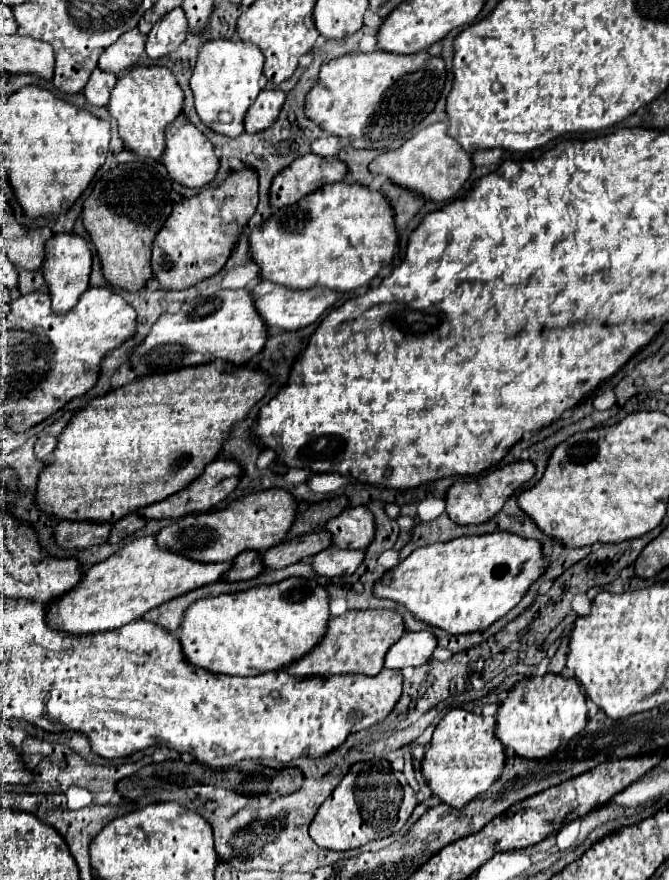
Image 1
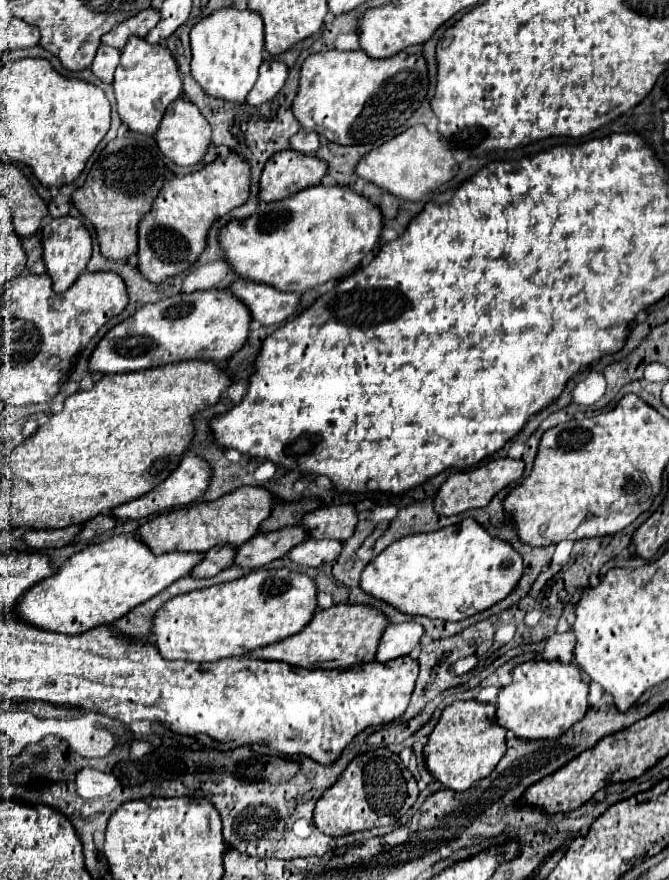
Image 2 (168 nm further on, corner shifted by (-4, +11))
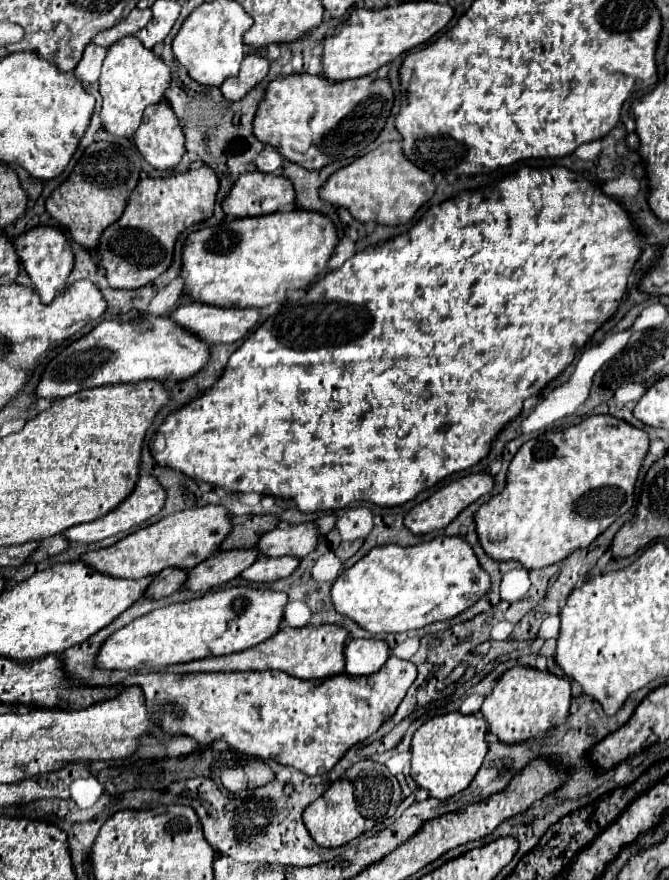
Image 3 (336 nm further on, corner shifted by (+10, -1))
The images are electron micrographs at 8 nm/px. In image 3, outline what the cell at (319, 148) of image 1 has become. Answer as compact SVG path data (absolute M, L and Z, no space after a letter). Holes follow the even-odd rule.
M264 148L264 152L260 152L254 158L254 166L260 172L266 174L280 174L282 172L282 156L278 156L278 152L270 152L270 148Z

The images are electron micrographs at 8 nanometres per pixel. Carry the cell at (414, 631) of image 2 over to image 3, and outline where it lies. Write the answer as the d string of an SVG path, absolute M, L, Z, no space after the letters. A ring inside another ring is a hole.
M368 638L368 640L348 640L344 648L346 674L352 676L368 676L376 672L384 660L388 658L388 644L384 640Z

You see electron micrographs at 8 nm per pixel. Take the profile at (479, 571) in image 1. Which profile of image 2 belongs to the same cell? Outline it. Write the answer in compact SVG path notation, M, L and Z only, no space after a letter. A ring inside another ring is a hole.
M466 518L460 524L390 544L364 568L360 586L404 614L458 622L504 600L518 586L522 574L522 554L510 542L490 536L476 520Z

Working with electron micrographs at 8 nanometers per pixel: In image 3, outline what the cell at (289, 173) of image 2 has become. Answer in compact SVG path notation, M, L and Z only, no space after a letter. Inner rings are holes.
M262 172L242 174L228 196L222 200L222 210L234 218L260 216L282 210L294 202L294 188L284 176L266 176Z

